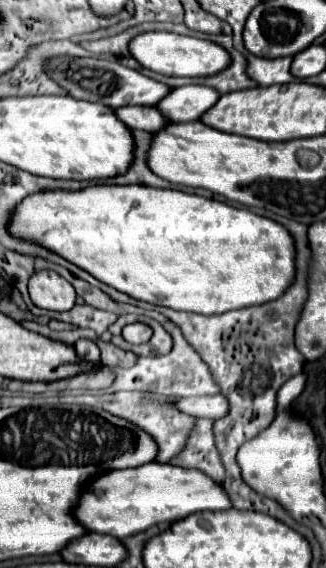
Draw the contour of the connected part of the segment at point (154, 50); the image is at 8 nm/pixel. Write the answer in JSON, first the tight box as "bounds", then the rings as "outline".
{"bounds":[129,32,229,76],"outline":[[[143,32],[129,42],[129,54],[145,68],[165,76],[211,76],[229,66],[229,54],[215,42],[173,32]]]}

